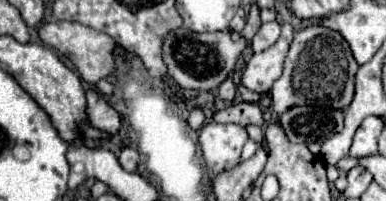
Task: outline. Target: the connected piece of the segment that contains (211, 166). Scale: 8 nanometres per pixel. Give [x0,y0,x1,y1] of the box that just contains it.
[199,123,247,181]

